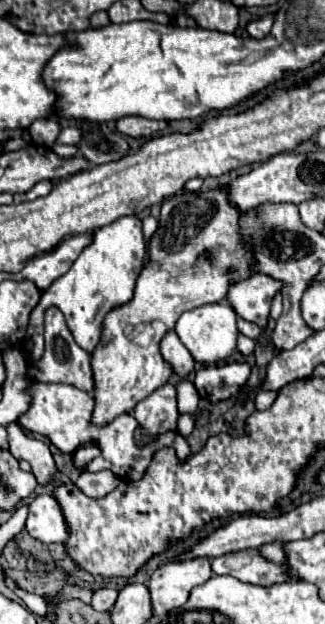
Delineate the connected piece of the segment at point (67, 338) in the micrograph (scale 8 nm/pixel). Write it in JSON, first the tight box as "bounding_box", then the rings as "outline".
{"bounding_box":[27,308,93,392],"outline":[[[49,308],[45,312],[45,352],[41,360],[27,366],[29,378],[35,382],[65,382],[79,390],[91,392],[93,390],[93,374],[91,374],[91,356],[77,346],[71,336],[71,330],[65,324],[65,318],[59,308]]]}

